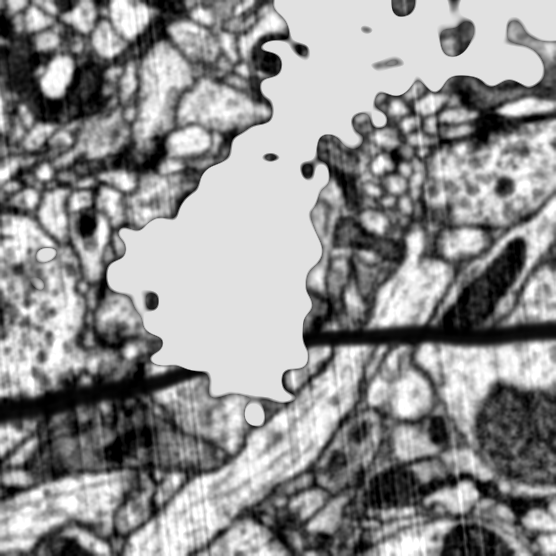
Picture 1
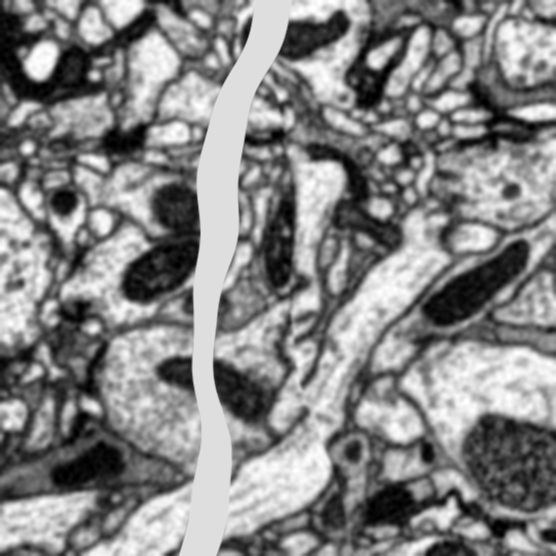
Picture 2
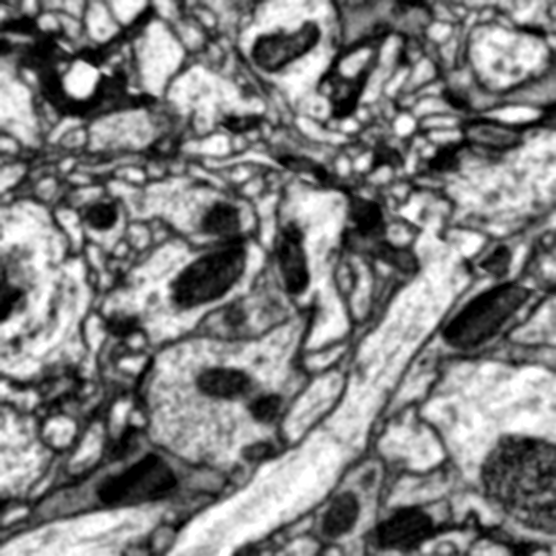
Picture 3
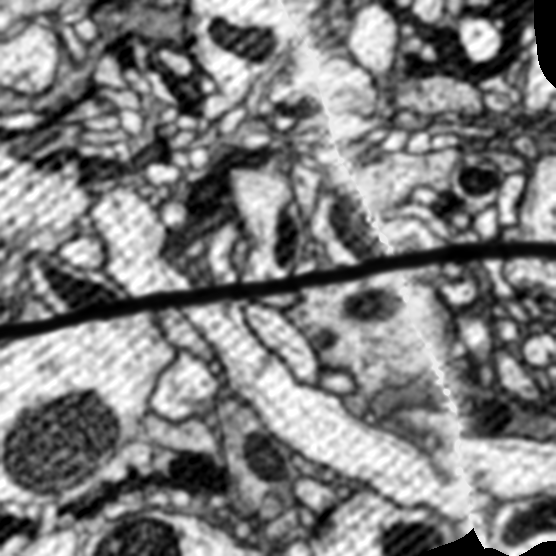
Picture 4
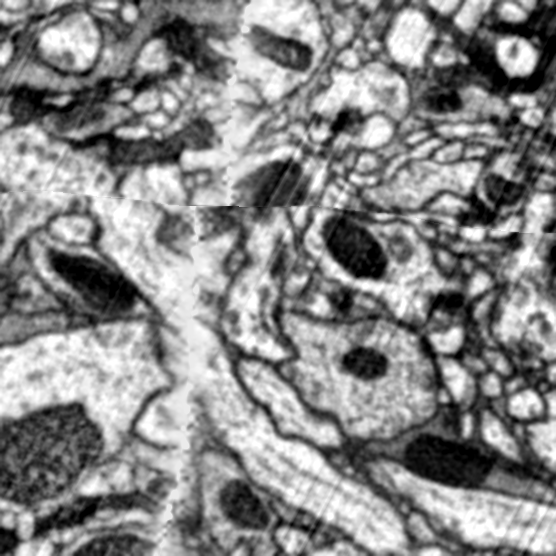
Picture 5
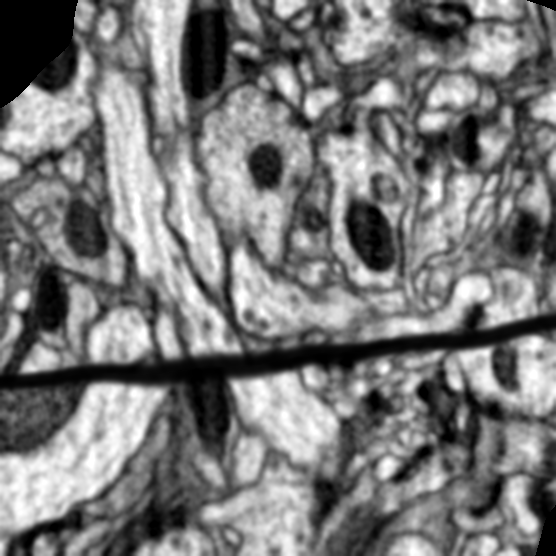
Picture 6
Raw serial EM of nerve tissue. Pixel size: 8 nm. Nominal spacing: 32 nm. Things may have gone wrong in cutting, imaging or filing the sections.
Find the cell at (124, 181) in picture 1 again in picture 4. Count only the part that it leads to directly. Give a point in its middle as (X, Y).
(444, 142)

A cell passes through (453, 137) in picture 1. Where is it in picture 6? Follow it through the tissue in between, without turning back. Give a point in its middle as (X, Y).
(376, 450)

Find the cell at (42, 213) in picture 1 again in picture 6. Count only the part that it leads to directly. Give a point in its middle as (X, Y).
(457, 91)

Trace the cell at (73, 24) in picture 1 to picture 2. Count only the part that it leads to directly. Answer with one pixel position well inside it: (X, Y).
(70, 3)

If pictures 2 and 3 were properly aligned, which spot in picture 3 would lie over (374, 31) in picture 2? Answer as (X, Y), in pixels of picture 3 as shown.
(345, 40)

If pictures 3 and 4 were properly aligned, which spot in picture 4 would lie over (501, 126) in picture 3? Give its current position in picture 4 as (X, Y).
(36, 134)

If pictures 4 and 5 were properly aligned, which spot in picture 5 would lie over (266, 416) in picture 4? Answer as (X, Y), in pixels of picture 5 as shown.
(247, 464)

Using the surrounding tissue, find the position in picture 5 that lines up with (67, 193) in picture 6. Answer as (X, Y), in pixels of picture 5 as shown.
(270, 537)

